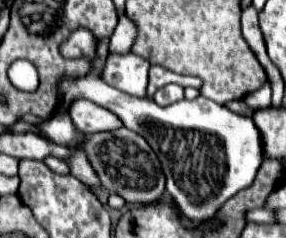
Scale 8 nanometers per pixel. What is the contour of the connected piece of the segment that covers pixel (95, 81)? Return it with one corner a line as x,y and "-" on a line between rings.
94,75
64,79
60,85
60,105
50,117
42,119
27,114
19,121
38,125
53,118
60,112
60,107
68,107
74,99
90,99
96,105
110,109
122,119
124,127
140,133
148,141
162,163
168,195
178,211
190,221
206,221
216,217
218,209
222,209
230,197
252,185
256,171
264,161
260,133
252,119
236,115
206,97
196,97
194,101
184,99
162,107
154,99
132,97
116,87
110,87

